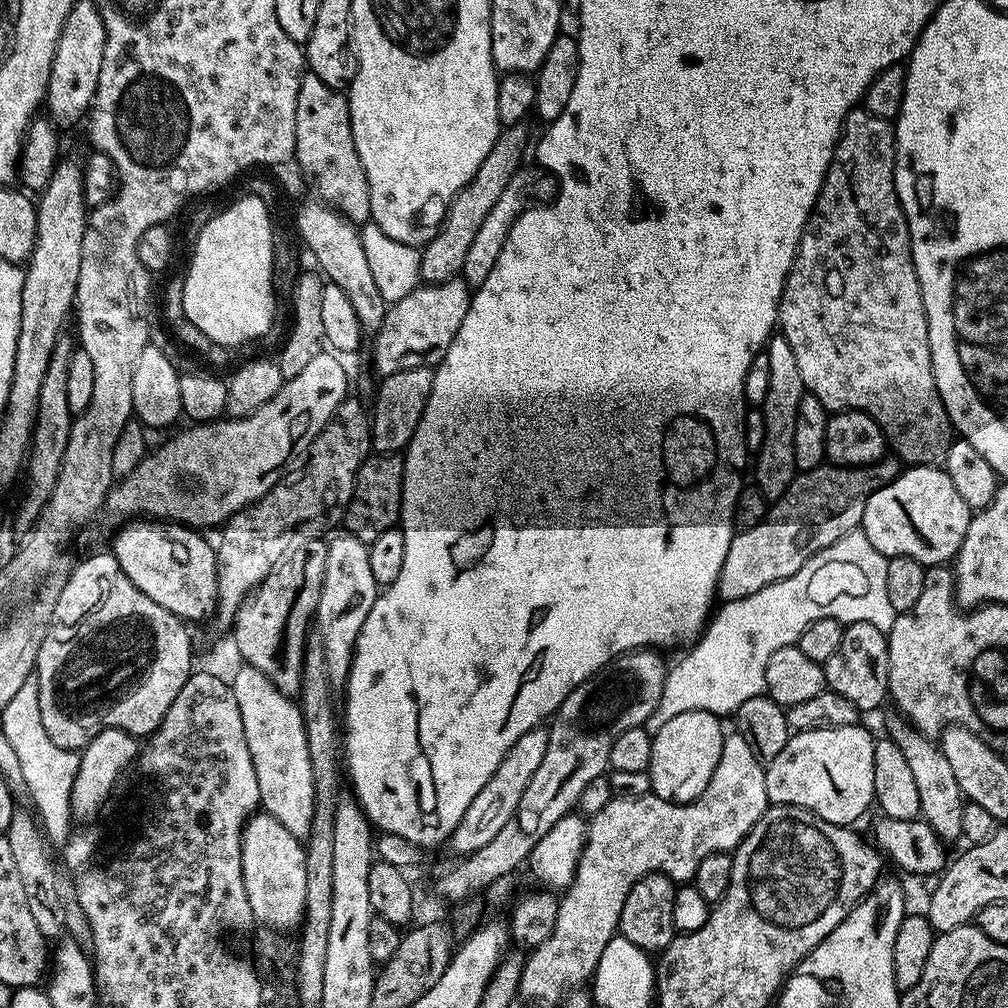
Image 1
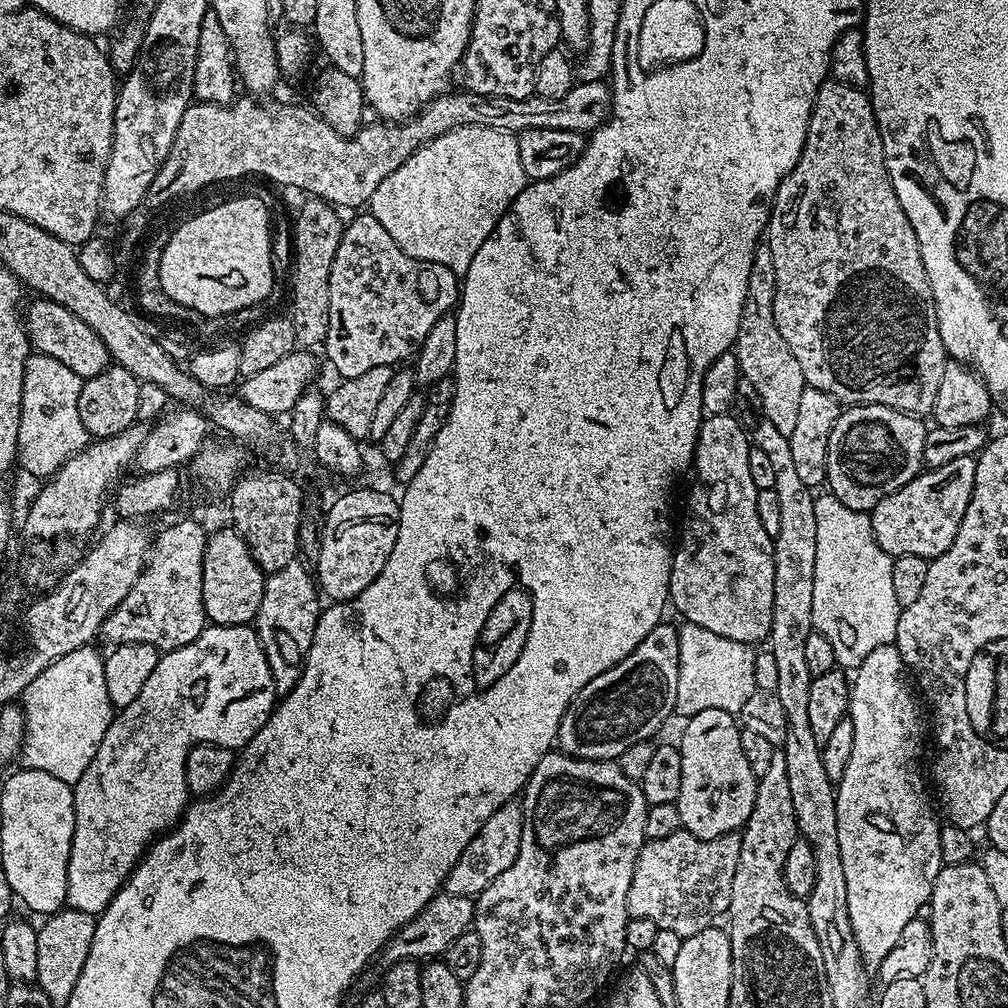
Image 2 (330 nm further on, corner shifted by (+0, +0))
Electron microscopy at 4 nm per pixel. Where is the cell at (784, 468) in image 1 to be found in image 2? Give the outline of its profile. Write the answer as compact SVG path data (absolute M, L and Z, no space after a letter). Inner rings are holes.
M767 246L757 247L754 262L750 266L750 282L746 282L746 302L742 302L742 318L738 322L738 338L734 345L738 358L741 377L756 391L760 399L759 411L784 436L789 436L794 430L798 419L798 402L802 399L802 390L805 388L802 366L798 366L798 358L790 354L790 346L782 339L778 325L774 323L774 258Z

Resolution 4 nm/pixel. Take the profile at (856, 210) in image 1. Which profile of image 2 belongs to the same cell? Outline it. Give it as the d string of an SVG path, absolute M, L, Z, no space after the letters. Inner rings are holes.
M829 78L818 90L802 154L794 170L790 170L790 174L786 174L778 186L772 202L772 215L768 217L766 229L766 246L774 258L774 323L778 325L786 346L790 346L790 354L794 354L794 358L798 358L798 366L802 366L805 385L826 390L826 394L844 406L877 404L890 406L899 412L909 412L912 416L927 417L938 398L938 386L942 386L944 367L950 360L942 346L942 334L938 334L936 307L930 290L930 278L926 278L926 266L922 262L922 250L918 246L914 226L910 226L910 218L906 218L906 210L902 210L898 194L894 194L894 186L884 161L880 127L876 125L872 101L865 89L846 86Z

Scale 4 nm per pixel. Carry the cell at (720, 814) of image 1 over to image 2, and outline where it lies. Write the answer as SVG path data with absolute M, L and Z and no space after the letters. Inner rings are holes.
M678 831L670 834L670 838L658 838L644 843L642 850L638 854L638 862L634 866L634 882L630 882L630 894L628 895L628 915L629 917L637 916L638 918L650 918L650 922L654 922L654 926L662 930L674 930L674 934L678 934L681 938L685 936L693 936L698 934L698 930L706 930L713 927L717 923L716 920L727 913L730 906L730 890L734 886L734 870L738 870L738 854L740 853L739 835L719 836L713 840L703 840L694 834L686 831Z

